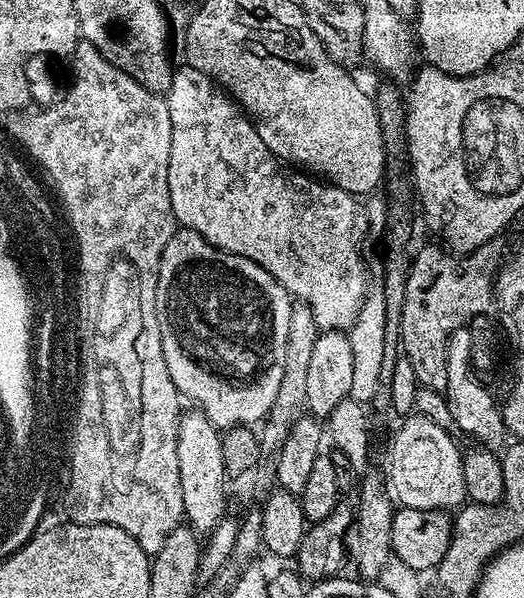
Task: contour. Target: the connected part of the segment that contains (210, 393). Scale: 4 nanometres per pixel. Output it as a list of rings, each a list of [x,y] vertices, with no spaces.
[[[178,228],[176,233],[167,239],[167,247],[163,247],[163,255],[159,263],[159,279],[157,280],[157,298],[155,311],[159,323],[159,339],[163,343],[163,359],[167,363],[167,371],[175,383],[178,393],[186,402],[194,401],[196,408],[205,414],[208,421],[219,431],[226,431],[237,426],[256,426],[264,422],[271,411],[271,403],[275,403],[275,394],[279,392],[279,383],[283,383],[283,359],[287,355],[287,331],[291,324],[291,311],[294,302],[289,292],[277,282],[259,263],[247,259],[243,255],[222,253],[203,235],[190,229]]]

